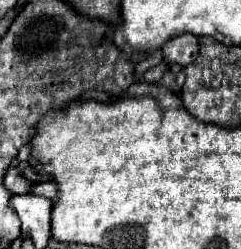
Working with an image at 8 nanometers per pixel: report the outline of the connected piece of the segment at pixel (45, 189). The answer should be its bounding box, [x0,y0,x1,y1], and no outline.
[30,181,58,199]

